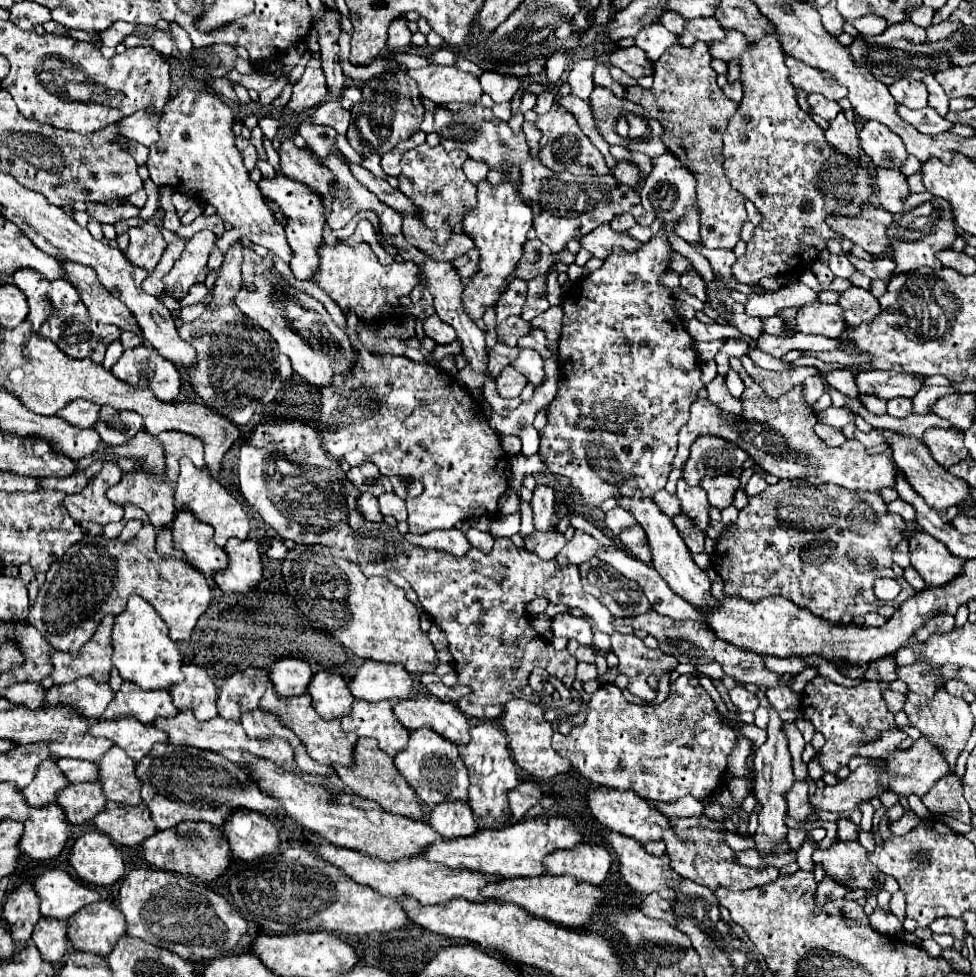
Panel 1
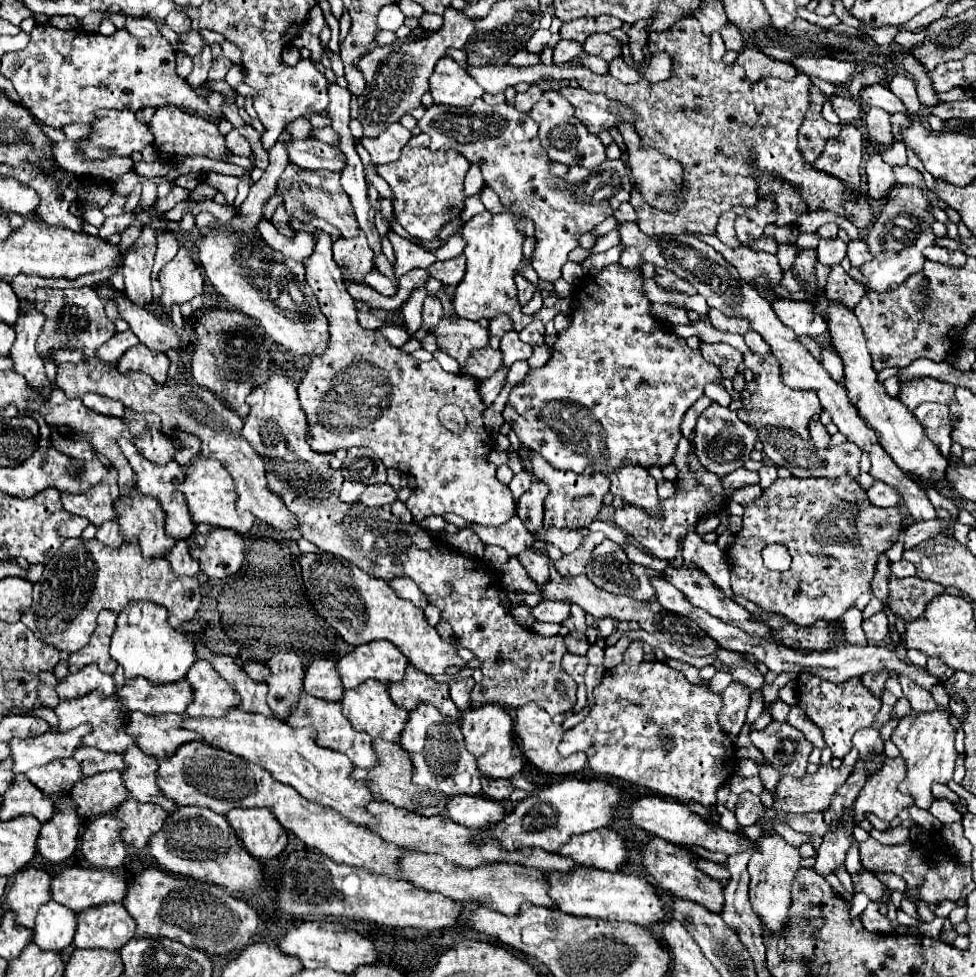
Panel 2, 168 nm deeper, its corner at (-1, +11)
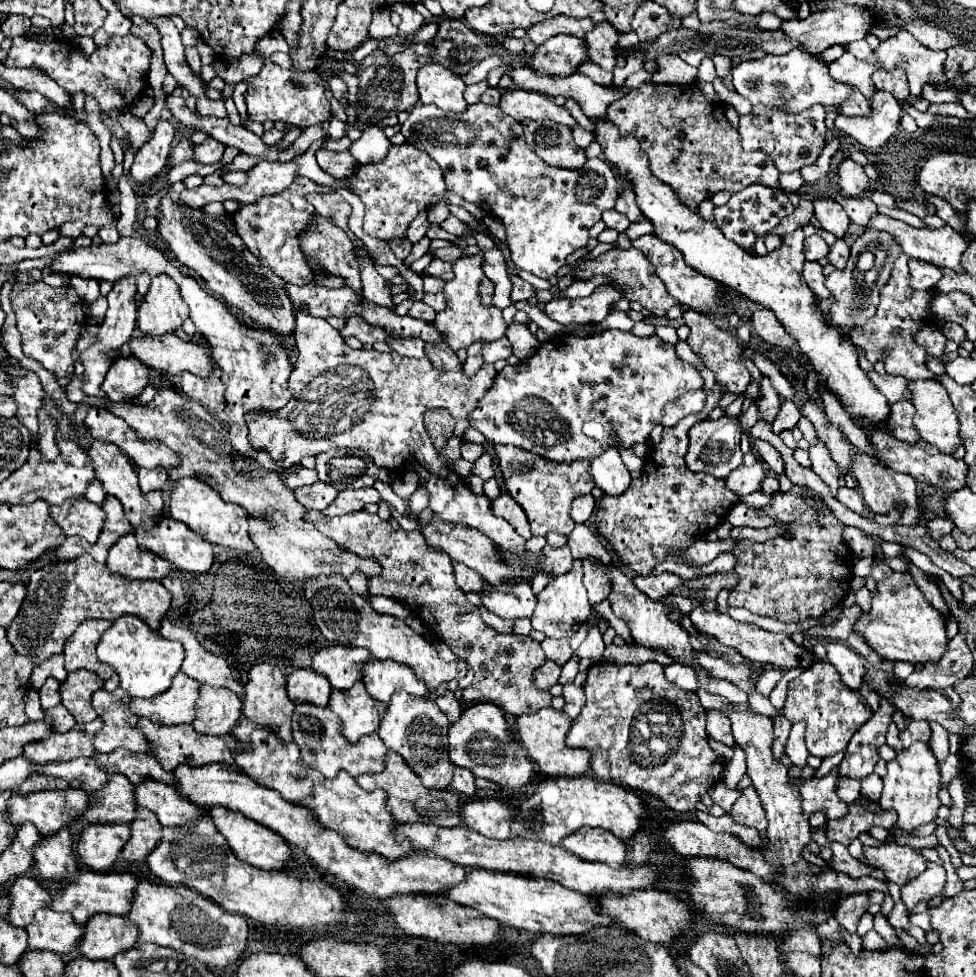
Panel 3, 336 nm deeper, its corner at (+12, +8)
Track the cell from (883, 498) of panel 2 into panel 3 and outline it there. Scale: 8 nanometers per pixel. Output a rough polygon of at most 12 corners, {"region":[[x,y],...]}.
{"region":[[840,488],[838,500],[854,510],[864,512],[862,496],[856,488]]}

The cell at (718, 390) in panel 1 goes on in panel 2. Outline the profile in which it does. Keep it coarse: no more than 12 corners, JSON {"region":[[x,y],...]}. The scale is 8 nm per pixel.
{"region":[[713,403],[695,453],[719,477],[745,465],[757,441],[735,411]]}

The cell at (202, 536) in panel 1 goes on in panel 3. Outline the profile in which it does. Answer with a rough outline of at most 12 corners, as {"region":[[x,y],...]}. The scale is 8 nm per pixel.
{"region":[[94,440],[88,456],[104,490],[134,528],[164,514],[162,490],[142,492],[136,466],[118,446]]}

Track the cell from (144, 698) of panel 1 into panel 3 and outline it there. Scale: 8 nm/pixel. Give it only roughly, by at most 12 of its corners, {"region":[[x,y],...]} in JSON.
{"region":[[180,672],[166,694],[132,698],[136,716],[190,724],[198,682]]}

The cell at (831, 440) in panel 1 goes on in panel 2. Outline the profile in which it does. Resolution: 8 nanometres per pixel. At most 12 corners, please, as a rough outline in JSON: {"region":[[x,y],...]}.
{"region":[[809,421],[815,447],[825,449],[829,435],[819,421]]}

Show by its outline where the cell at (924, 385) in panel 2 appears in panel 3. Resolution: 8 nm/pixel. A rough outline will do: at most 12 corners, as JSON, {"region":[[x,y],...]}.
{"region":[[868,372],[872,384],[890,404],[910,400],[908,380]]}

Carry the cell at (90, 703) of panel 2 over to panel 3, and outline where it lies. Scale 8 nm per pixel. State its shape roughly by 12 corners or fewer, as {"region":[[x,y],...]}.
{"region":[[122,688],[92,694],[104,722],[94,736],[98,752],[146,750],[134,730],[138,716]]}

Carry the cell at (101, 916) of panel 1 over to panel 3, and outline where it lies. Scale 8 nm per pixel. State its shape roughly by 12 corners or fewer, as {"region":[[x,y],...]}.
{"region":[[94,914],[78,942],[82,956],[112,960],[136,944],[126,916]]}

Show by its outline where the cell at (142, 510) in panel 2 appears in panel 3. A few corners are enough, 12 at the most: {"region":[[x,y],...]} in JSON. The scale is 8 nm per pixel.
{"region":[[118,538],[106,566],[130,580],[162,580],[170,562]]}

